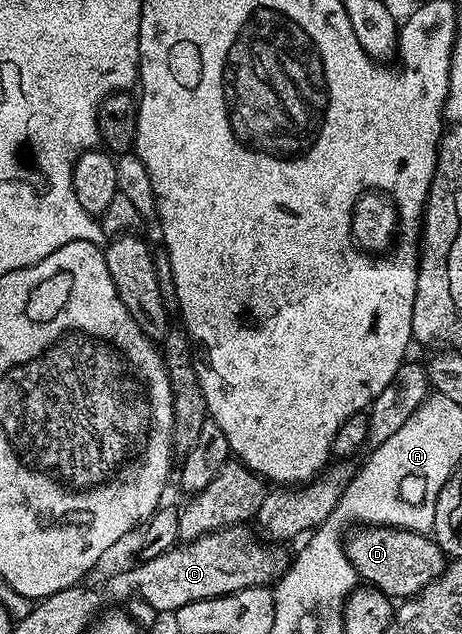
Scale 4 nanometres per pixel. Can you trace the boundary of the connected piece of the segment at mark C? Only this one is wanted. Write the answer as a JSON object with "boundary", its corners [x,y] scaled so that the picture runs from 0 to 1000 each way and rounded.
{"boundary":[[[537,828],[485,831],[405,860],[381,860],[329,883],[297,886],[297,894],[238,909],[216,938],[234,954],[268,954],[286,940],[303,938],[333,954],[340,967],[377,967],[394,954],[433,954],[476,938],[595,921],[621,901],[628,875],[595,855],[563,856],[565,845],[554,845],[541,833]]]}

